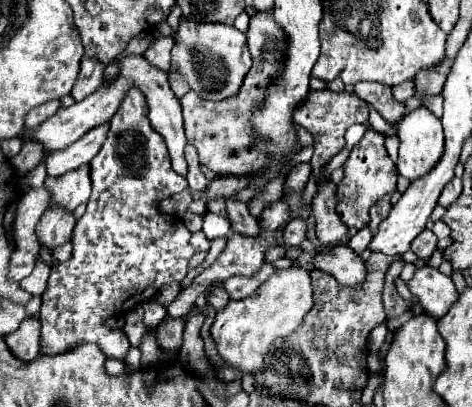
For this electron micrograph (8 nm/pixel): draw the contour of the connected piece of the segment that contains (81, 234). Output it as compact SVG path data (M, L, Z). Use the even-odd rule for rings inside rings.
M132 88L132 90L126 94L126 98L122 100L120 110L118 110L118 112L112 116L112 120L110 120L110 130L108 130L108 136L106 136L106 140L104 140L104 146L100 148L100 152L98 152L98 154L92 158L92 162L90 162L92 196L90 196L90 200L88 200L88 206L86 206L84 216L78 220L78 224L76 224L76 228L74 228L74 236L72 236L74 254L72 254L70 260L52 266L52 274L50 274L50 278L48 278L48 288L46 288L46 292L42 294L42 308L40 308L40 324L42 324L40 350L42 350L42 354L52 354L52 356L54 356L54 354L66 352L68 346L72 346L72 344L78 344L78 342L92 342L92 344L100 346L100 350L102 350L108 358L118 358L118 360L124 358L126 352L128 352L128 348L130 348L130 342L128 342L127 336L123 331L113 331L112 328L108 328L108 326L102 326L104 320L106 320L106 318L112 318L112 316L116 316L116 314L126 314L126 312L130 312L136 304L142 304L142 302L152 300L154 294L156 294L164 284L174 282L174 280L176 280L176 282L182 282L182 280L186 278L188 260L194 256L194 248L192 248L190 242L188 242L188 240L190 240L190 232L184 228L184 224L182 224L180 218L173 217L173 220L166 220L166 214L160 212L158 202L164 200L164 198L168 198L168 196L172 196L172 194L176 194L176 192L186 190L186 188L188 188L188 182L186 182L184 176L180 176L180 174L176 174L176 172L172 170L170 158L168 158L168 152L166 152L166 144L164 144L164 138L150 126L146 114L148 114L148 106L146 106L144 94L142 94L138 88ZM152 224L156 224L156 240L154 240L154 234L152 234L152 228L150 228Z

